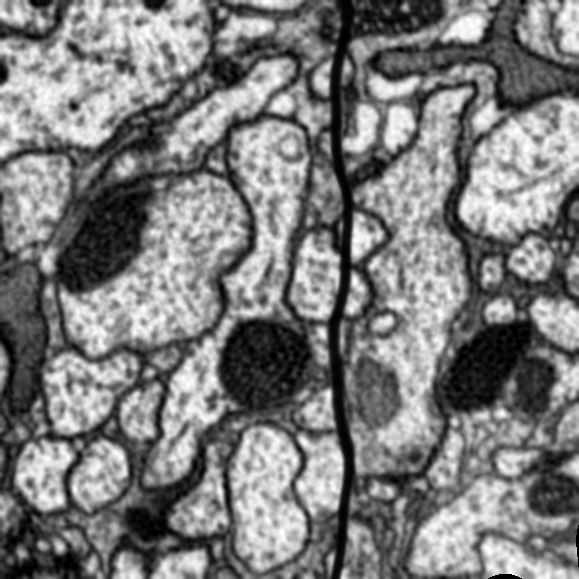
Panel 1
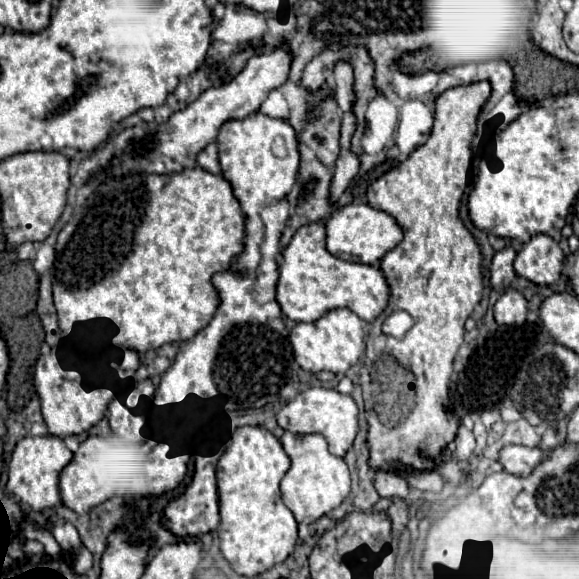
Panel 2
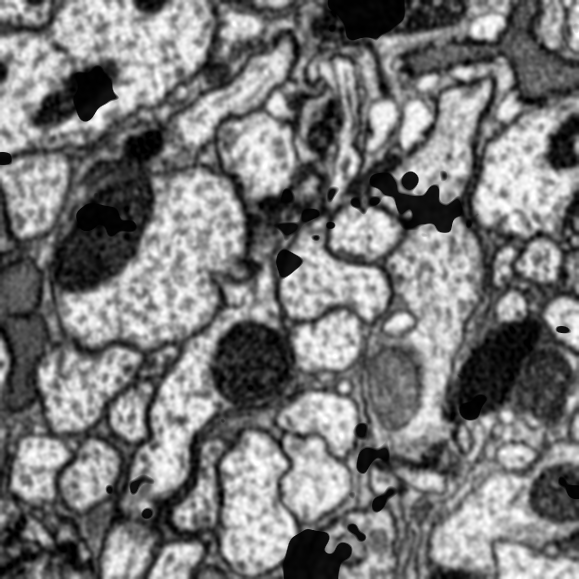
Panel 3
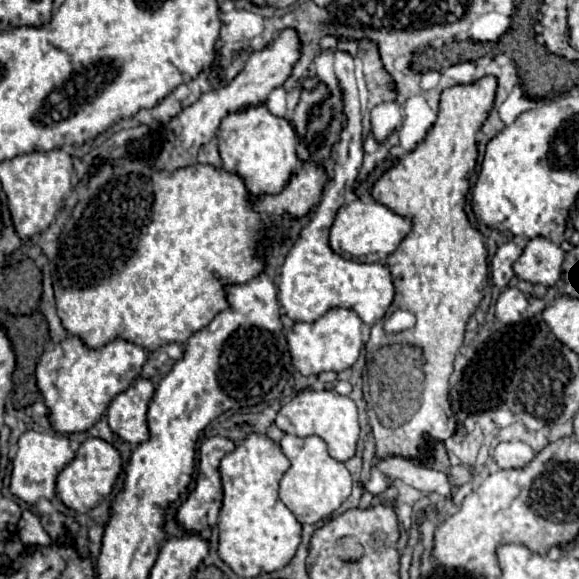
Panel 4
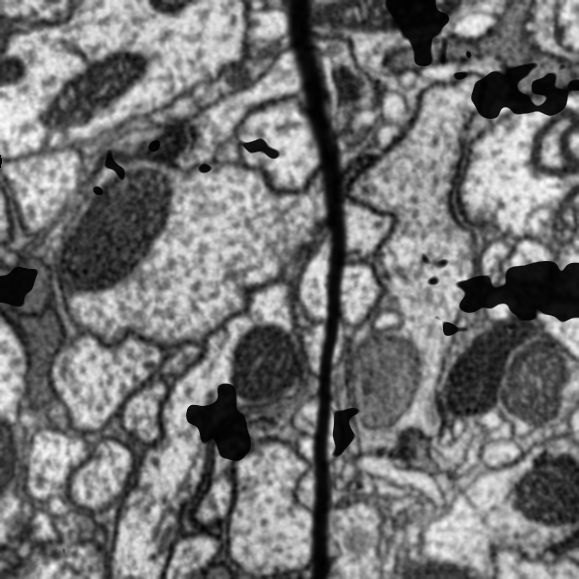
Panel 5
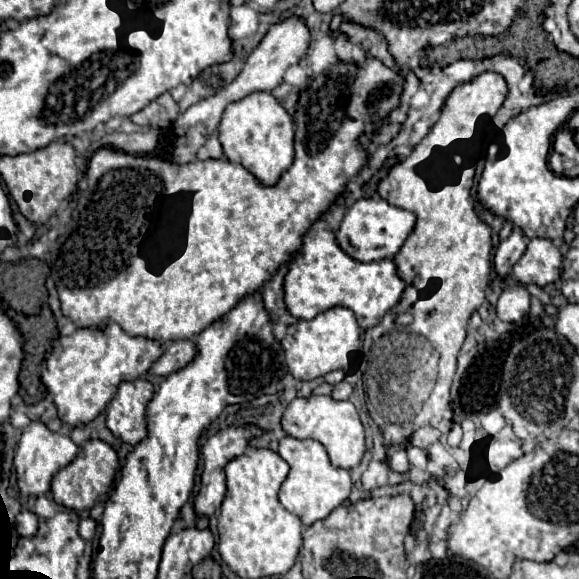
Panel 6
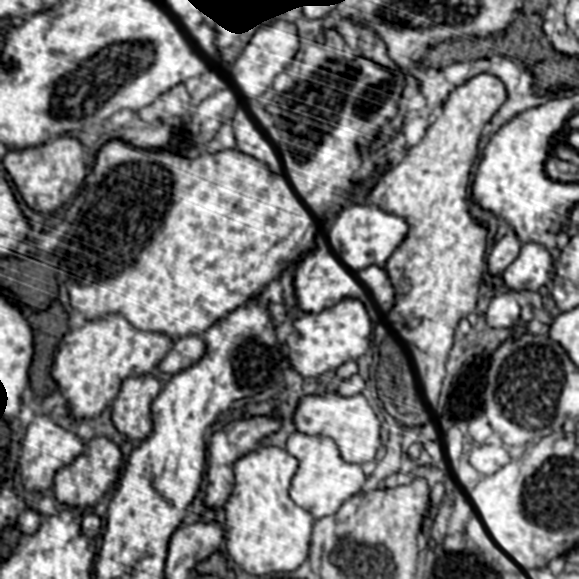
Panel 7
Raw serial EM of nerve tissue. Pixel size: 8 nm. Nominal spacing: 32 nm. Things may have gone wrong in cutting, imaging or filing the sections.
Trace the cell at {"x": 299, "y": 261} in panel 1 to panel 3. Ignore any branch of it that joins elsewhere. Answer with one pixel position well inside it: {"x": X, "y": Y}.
{"x": 313, "y": 281}

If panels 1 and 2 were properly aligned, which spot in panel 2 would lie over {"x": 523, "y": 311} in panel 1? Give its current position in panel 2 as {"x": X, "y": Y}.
{"x": 532, "y": 311}

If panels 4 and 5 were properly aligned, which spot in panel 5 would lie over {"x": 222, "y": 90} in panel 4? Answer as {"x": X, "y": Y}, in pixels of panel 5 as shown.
{"x": 244, "y": 90}

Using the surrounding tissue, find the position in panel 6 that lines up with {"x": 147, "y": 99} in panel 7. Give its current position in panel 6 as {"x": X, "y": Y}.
{"x": 137, "y": 105}

